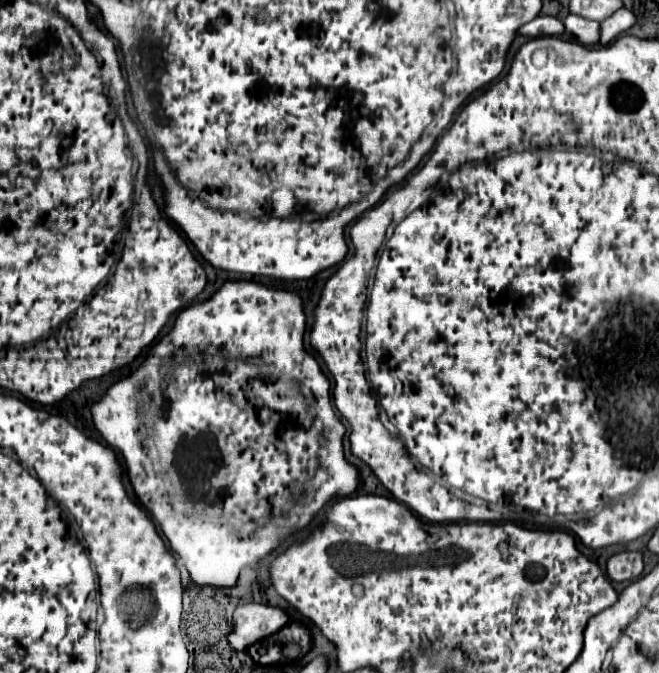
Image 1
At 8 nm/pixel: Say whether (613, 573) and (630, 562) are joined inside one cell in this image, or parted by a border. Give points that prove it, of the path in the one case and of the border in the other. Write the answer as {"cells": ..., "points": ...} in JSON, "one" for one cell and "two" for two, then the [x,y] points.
{"cells":"one","points":[[618,567]]}

